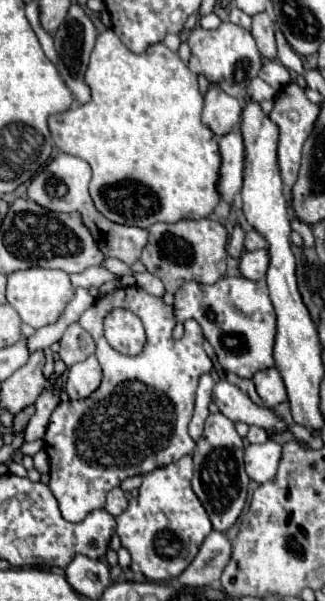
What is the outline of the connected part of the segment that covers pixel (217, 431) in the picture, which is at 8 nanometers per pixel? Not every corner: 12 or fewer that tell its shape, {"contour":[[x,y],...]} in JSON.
{"contour":[[223,413],[193,451],[193,491],[213,529],[243,511],[243,439]]}

